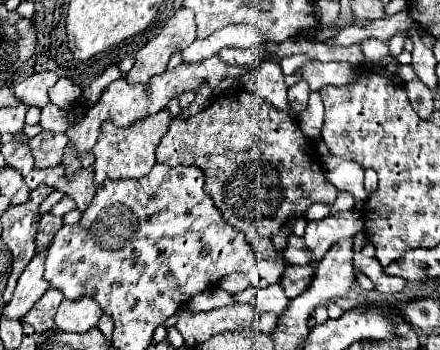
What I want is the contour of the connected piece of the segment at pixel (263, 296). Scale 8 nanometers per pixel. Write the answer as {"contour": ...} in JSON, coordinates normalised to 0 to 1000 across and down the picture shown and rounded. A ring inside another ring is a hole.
{"contour":[[[616,811],[616,817],[598,823],[598,829],[584,829],[575,863],[580,863],[584,886],[639,897],[652,880],[657,851],[643,840],[643,823],[634,811]]]}

